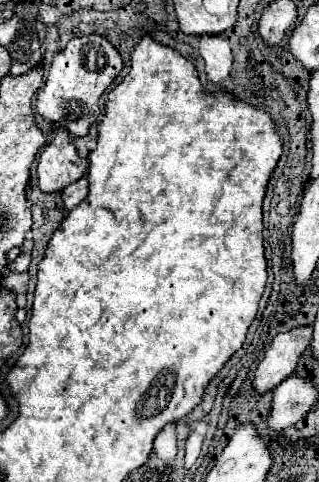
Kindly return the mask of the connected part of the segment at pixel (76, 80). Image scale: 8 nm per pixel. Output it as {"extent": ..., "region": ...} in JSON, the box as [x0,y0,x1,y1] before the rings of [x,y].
{"extent":[36,34,124,136],"region":[[[88,34],[72,38],[68,46],[54,56],[46,86],[40,90],[36,100],[38,114],[54,122],[56,126],[68,128],[72,136],[86,136],[90,124],[98,120],[100,114],[98,100],[102,92],[114,82],[122,68],[124,68],[122,56],[104,36]]]}

